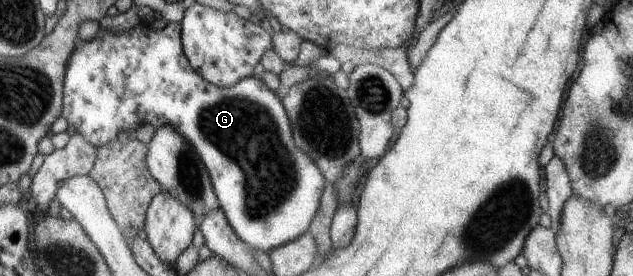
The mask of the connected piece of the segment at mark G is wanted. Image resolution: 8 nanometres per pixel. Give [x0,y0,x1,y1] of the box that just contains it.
[61,19,327,252]

